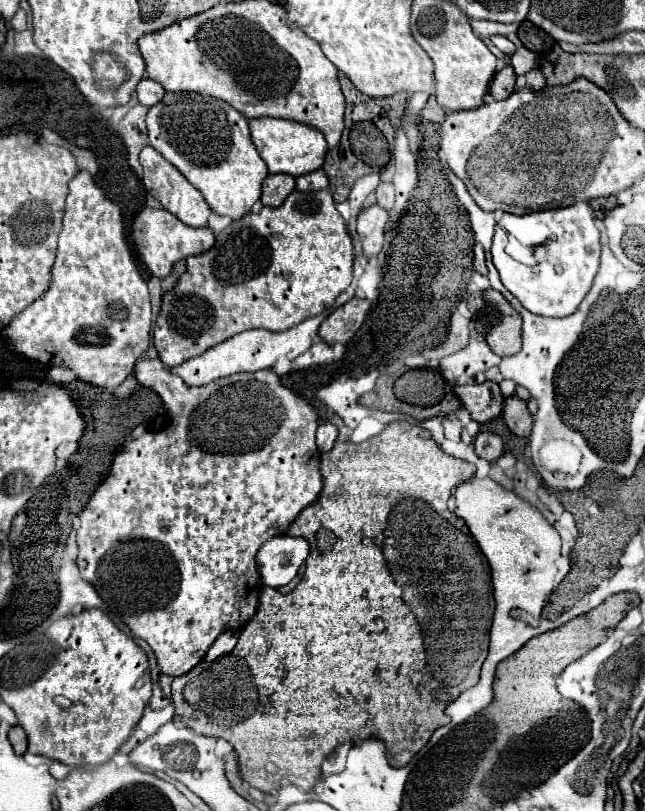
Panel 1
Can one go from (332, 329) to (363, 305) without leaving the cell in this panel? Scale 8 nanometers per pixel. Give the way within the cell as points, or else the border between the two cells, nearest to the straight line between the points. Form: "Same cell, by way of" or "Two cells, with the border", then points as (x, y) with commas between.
Same cell, by way of (336, 331)

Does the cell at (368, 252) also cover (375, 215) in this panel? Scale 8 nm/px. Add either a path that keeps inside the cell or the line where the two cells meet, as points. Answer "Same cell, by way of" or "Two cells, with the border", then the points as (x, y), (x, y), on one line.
Same cell, by way of (370, 234)

